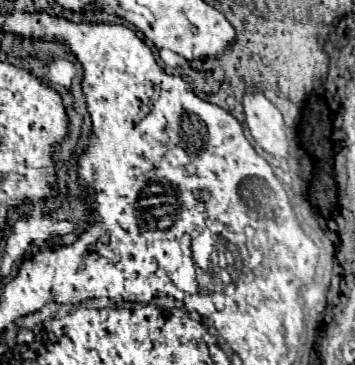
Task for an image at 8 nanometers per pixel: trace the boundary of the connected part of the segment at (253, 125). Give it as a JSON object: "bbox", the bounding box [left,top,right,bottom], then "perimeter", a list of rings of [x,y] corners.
{"bbox":[244,88,288,160],"perimeter":[[[256,88],[248,90],[244,96],[244,114],[256,144],[272,154],[276,160],[288,158],[288,140],[284,132],[284,120],[278,108],[264,98]]]}

